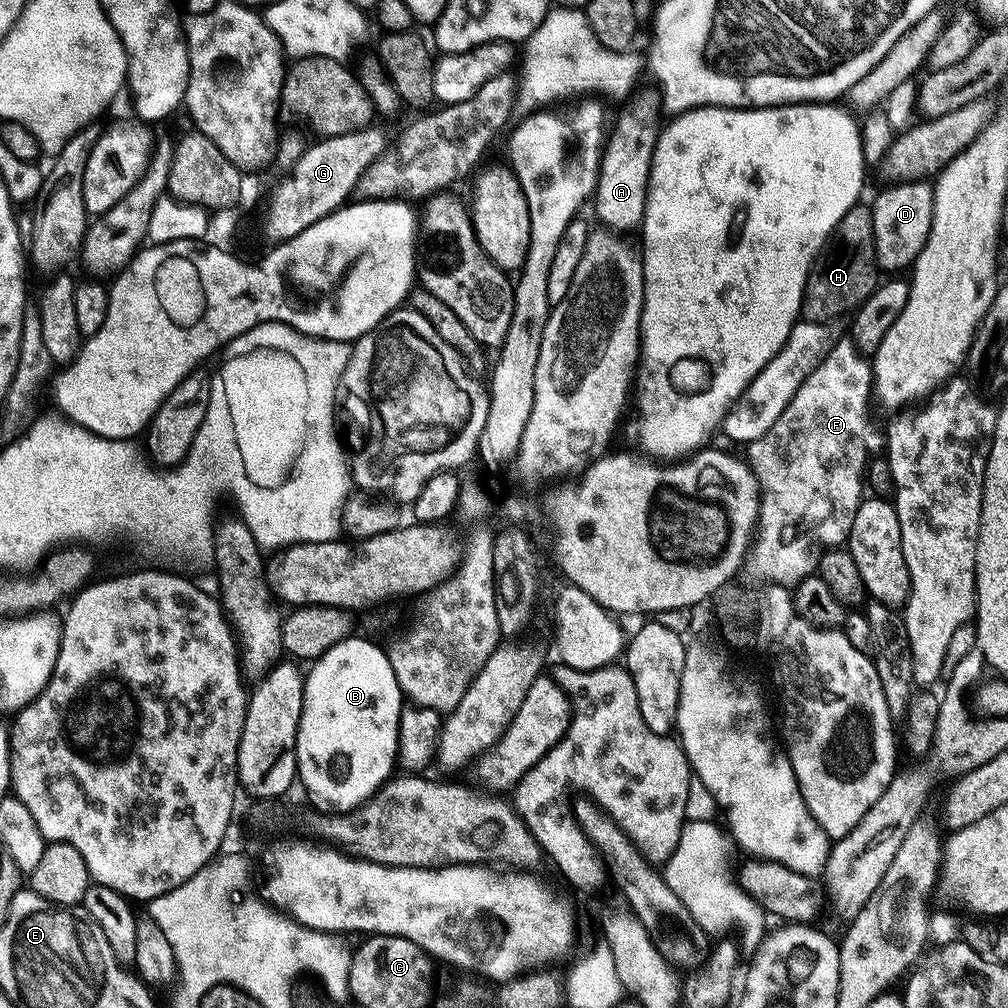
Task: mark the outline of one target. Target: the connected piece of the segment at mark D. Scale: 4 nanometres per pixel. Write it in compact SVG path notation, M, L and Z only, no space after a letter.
M913 182L911 184L892 184L885 192L876 196L876 201L871 201L870 207L874 218L874 238L876 239L876 263L888 274L896 274L899 268L907 269L915 265L918 254L926 246L926 238L932 229L932 201L934 188L928 182Z

